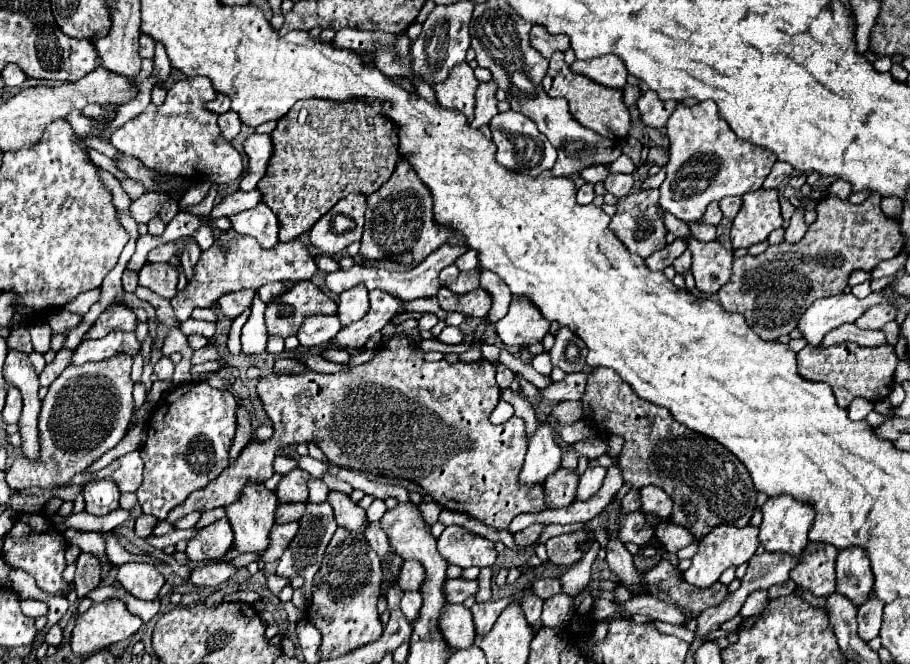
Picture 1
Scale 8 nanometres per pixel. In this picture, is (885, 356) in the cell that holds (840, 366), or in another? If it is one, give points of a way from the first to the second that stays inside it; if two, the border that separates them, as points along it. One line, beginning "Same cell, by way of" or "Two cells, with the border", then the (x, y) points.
Same cell, by way of (864, 368)

